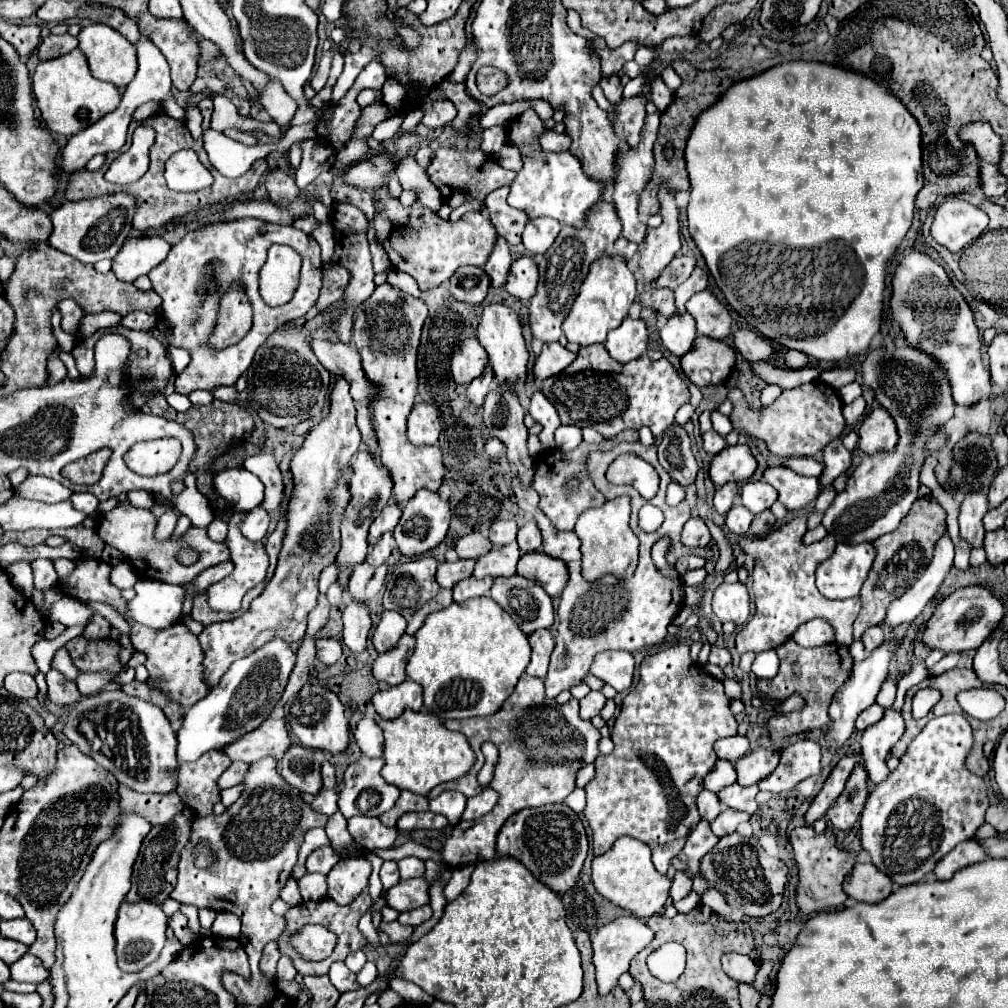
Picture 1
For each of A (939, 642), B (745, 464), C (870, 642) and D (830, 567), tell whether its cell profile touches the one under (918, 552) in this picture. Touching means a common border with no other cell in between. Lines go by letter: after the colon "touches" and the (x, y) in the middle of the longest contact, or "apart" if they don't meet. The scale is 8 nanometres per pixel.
A: apart
B: apart
C: touches (868, 628)
D: touches (870, 568)

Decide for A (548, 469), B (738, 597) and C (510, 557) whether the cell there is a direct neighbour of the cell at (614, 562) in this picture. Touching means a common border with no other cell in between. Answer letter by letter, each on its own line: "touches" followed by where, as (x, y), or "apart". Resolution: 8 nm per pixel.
A: touches (586, 510)
B: apart
C: apart

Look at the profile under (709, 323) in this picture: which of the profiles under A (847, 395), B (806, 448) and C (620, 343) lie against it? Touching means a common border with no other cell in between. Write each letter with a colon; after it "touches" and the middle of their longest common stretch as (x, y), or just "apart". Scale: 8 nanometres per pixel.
A: apart
B: apart
C: apart

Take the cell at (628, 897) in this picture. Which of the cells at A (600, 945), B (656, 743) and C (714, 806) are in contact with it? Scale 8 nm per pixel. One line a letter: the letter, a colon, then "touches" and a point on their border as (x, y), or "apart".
A: touches (636, 916)
B: touches (641, 842)
C: apart

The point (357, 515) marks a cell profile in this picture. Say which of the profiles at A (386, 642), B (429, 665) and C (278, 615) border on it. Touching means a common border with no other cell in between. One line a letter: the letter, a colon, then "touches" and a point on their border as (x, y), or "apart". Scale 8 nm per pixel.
A: apart
B: apart
C: touches (340, 523)

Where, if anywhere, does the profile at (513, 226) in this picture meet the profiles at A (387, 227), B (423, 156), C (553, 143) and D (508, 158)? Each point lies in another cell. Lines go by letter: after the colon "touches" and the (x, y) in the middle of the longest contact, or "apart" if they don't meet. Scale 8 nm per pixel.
A: touches (491, 222)
B: apart
C: apart
D: apart

